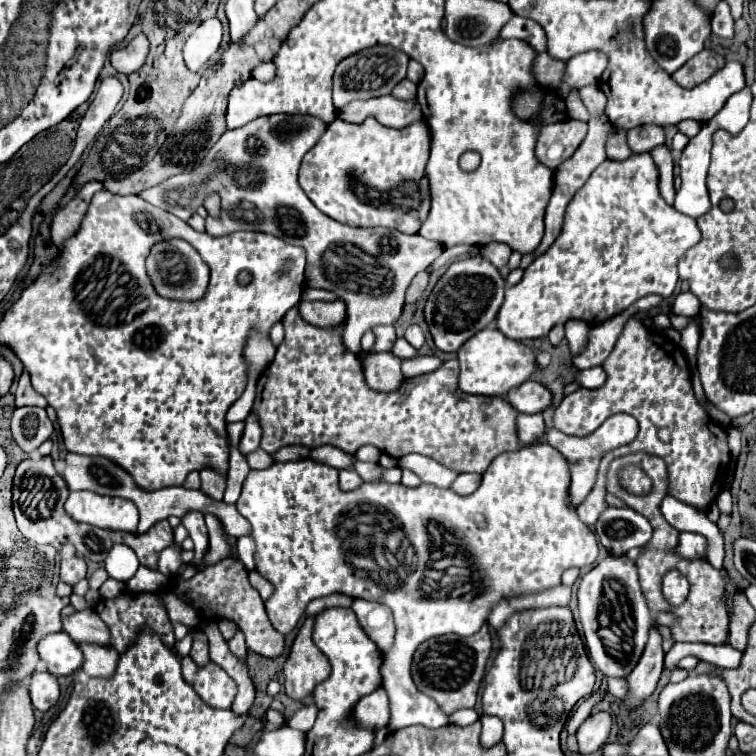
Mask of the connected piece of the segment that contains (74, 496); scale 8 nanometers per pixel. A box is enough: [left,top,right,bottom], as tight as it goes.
[65,491,139,533]

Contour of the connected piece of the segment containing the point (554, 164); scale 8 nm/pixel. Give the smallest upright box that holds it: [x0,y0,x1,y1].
[535,119,589,169]

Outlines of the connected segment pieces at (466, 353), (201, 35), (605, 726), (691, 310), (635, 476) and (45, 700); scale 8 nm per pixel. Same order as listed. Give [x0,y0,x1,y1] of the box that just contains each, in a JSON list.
[[457,327,539,397],[183,17,223,71],[577,711,613,755],[671,291,701,317],[621,467,651,493],[29,671,59,711]]

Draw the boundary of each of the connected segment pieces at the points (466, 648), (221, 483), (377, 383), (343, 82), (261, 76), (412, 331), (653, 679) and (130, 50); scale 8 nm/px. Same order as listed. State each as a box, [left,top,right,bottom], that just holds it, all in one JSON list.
[[411,625,491,715],[201,469,225,499],[361,351,403,391],[333,47,409,109],[252,61,276,82],[405,325,425,349],[625,627,663,709],[111,33,149,75]]

